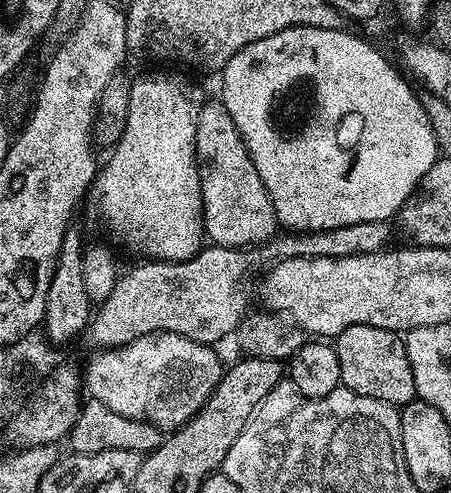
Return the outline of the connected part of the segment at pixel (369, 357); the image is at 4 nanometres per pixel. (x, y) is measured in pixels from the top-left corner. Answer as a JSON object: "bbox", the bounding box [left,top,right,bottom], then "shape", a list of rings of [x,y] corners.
{"bbox":[333,326,416,406],"shape":[[[349,326],[334,337],[333,347],[337,362],[341,362],[339,382],[342,387],[396,406],[416,399],[413,366],[409,366],[407,346],[400,333],[381,330],[377,326]]]}

